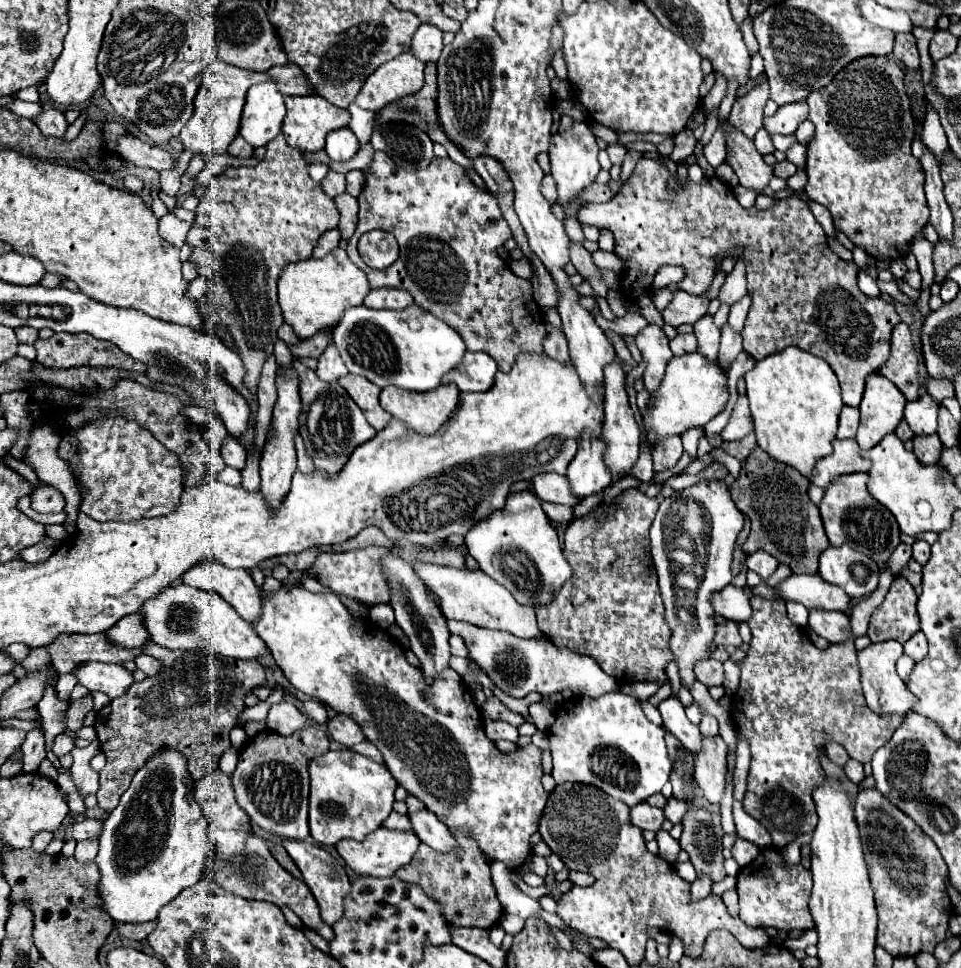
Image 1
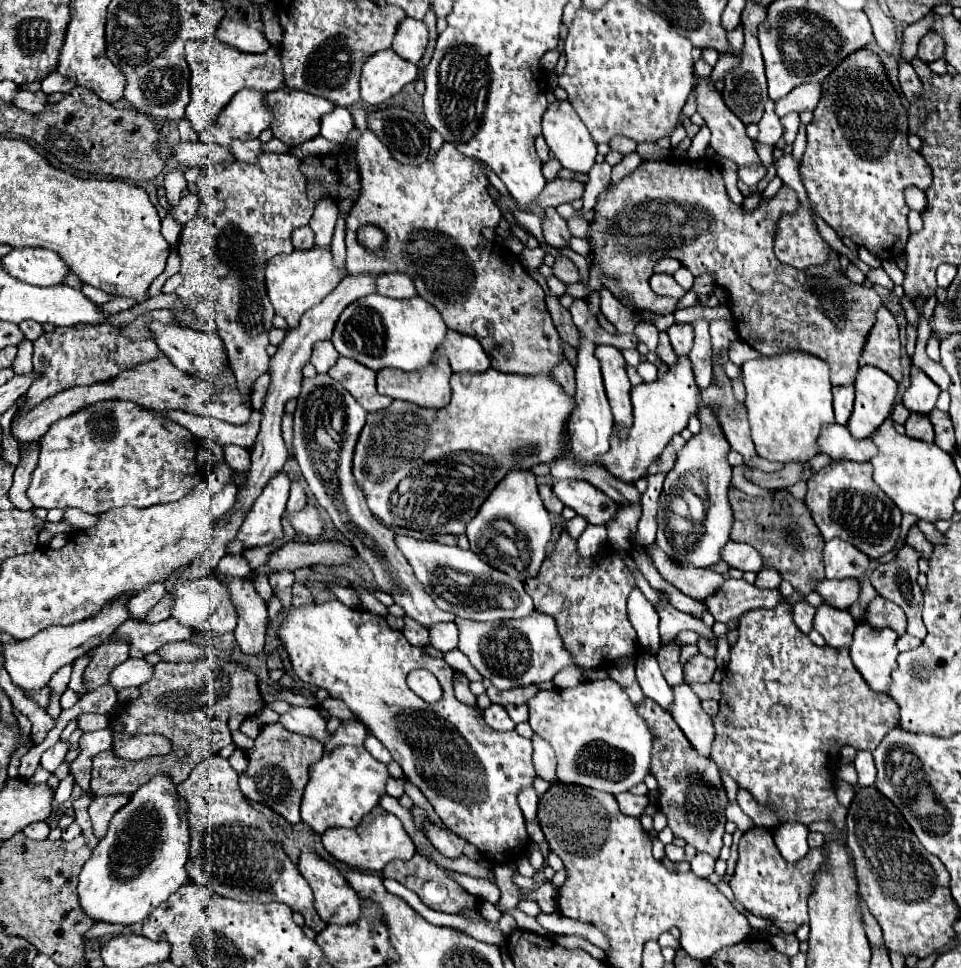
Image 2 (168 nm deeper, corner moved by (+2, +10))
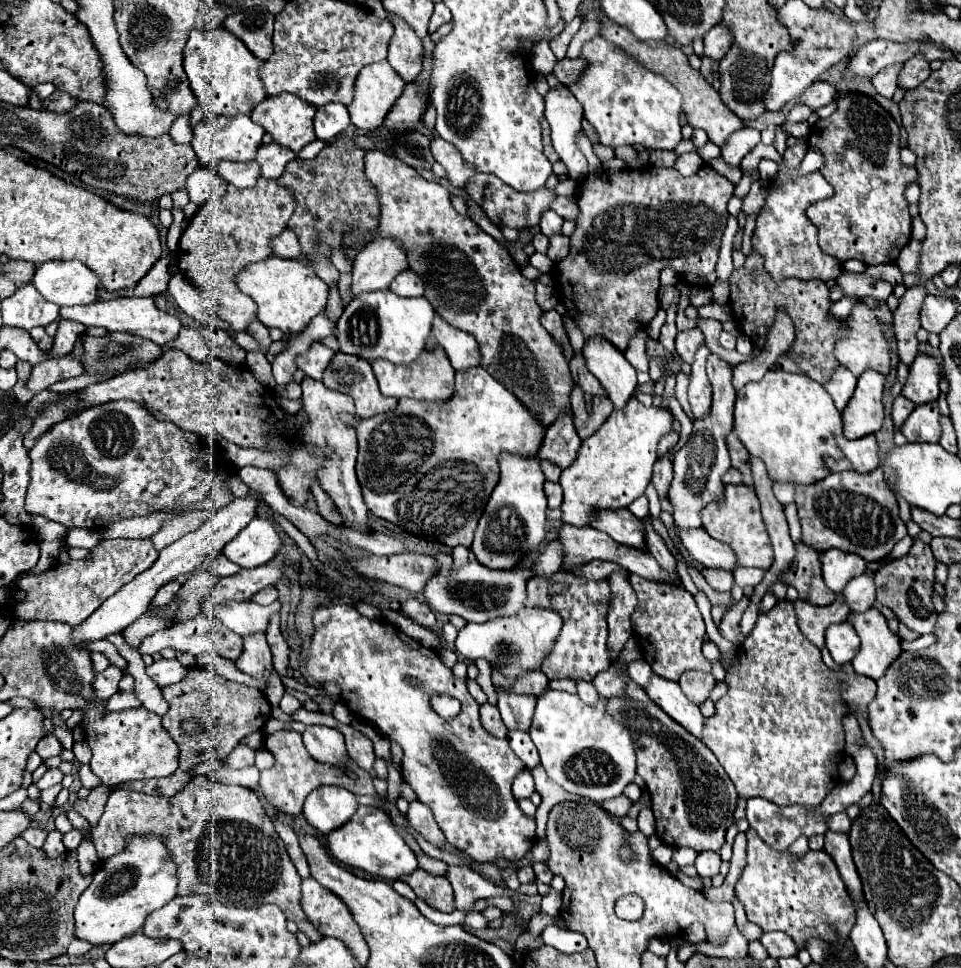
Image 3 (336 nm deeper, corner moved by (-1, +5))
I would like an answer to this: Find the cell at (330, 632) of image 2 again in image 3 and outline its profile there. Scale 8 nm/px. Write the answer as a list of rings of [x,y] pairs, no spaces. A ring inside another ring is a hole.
[[[348,604],[318,606],[312,610],[312,622],[316,632],[312,636],[308,658],[310,676],[320,684],[336,682],[342,688],[342,702],[352,710],[354,716],[364,718],[392,742],[402,746],[402,776],[418,794],[418,800],[434,812],[434,818],[446,840],[478,862],[490,862],[494,858],[504,858],[510,862],[522,860],[536,838],[534,818],[526,816],[512,796],[512,780],[518,772],[524,770],[524,764],[512,752],[508,740],[486,734],[478,718],[480,706],[470,696],[466,680],[456,678],[452,670],[440,662],[436,650],[424,648],[404,632],[396,630],[396,626],[392,626],[388,620],[370,620]],[[410,680],[418,680],[420,686],[414,686]],[[434,692],[458,698],[462,702],[460,714],[450,720],[440,718],[430,706],[430,694]],[[494,808],[498,810],[496,816]]]

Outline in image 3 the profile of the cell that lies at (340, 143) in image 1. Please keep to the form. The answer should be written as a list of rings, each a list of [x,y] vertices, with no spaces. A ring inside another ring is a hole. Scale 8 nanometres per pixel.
[[[326,104],[316,110],[314,132],[318,140],[330,142],[350,126],[350,116],[342,104]]]

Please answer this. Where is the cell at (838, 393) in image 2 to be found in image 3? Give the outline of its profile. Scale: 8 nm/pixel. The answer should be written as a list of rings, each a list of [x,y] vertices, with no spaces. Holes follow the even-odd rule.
[[[838,366],[838,370],[834,370],[834,374],[830,376],[830,382],[824,382],[822,386],[832,396],[836,408],[838,410],[844,410],[844,406],[848,404],[848,400],[854,394],[856,376],[850,370],[846,370],[844,366]]]

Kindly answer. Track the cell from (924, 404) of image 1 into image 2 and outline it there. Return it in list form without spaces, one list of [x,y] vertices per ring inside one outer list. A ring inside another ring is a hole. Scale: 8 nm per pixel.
[[[917,367],[911,369],[911,385],[903,395],[903,405],[911,413],[929,415],[935,409],[935,403],[939,399],[941,389]]]

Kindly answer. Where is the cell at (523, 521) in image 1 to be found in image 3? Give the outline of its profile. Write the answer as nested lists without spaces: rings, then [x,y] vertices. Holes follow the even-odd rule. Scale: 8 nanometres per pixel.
[[[502,454],[502,458],[498,458],[498,466],[500,480],[478,522],[470,550],[480,564],[494,570],[510,570],[514,564],[518,564],[520,556],[534,550],[544,540],[546,496],[542,484],[546,478],[542,474],[538,458],[518,458],[514,454]]]

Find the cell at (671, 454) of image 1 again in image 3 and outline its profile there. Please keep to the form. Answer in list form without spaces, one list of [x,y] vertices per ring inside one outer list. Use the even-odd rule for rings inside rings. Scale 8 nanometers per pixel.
[[[664,456],[662,460],[658,460],[654,464],[654,474],[652,474],[652,482],[660,494],[660,498],[668,498],[668,488],[672,484],[672,464],[668,460],[668,456]]]

